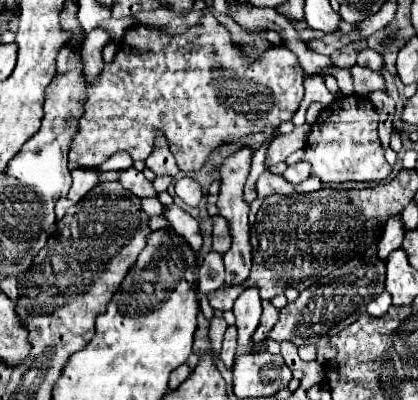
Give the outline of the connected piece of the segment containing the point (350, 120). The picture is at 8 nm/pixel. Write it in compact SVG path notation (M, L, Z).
M343 96L329 108L329 117L311 127L307 137L303 161L311 165L311 175L319 177L323 183L343 183L343 181L375 181L383 183L391 177L391 165L385 161L381 141L377 137L379 115L367 97Z

